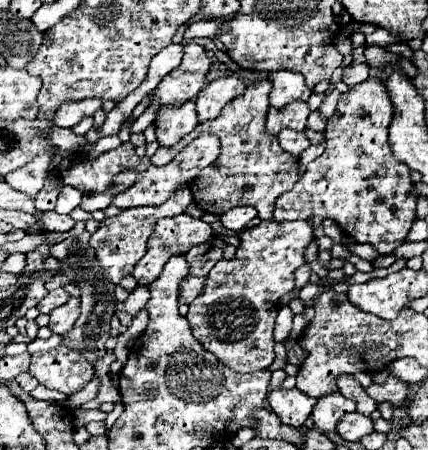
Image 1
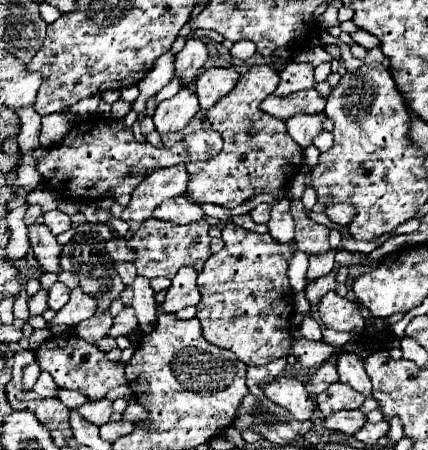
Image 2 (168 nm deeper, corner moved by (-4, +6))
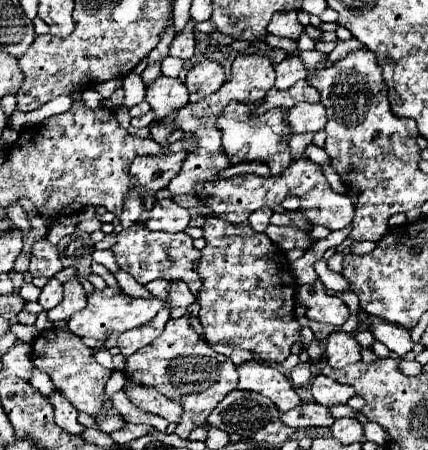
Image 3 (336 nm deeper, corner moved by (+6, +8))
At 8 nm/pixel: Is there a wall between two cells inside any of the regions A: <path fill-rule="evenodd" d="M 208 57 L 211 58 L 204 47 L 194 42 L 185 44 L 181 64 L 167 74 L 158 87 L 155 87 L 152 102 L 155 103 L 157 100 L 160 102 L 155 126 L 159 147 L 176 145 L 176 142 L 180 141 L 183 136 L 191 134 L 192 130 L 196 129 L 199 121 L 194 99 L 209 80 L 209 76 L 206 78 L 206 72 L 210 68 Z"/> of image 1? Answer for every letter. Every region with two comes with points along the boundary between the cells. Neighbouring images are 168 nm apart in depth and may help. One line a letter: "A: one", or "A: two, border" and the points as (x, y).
A: two, border (193, 100), (190, 99), (180, 105), (164, 105), (160, 108)

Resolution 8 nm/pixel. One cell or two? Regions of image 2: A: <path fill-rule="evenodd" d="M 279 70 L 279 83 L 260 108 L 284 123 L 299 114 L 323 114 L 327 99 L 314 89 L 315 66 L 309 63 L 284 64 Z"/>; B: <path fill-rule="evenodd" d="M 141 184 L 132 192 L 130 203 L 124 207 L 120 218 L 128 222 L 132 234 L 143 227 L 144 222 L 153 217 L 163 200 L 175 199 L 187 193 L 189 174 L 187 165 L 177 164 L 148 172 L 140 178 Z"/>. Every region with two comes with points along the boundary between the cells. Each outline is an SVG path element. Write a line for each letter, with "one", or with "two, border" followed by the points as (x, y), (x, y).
A: two, border (313, 89), (300, 89), (291, 94), (281, 96), (273, 93)
B: one

